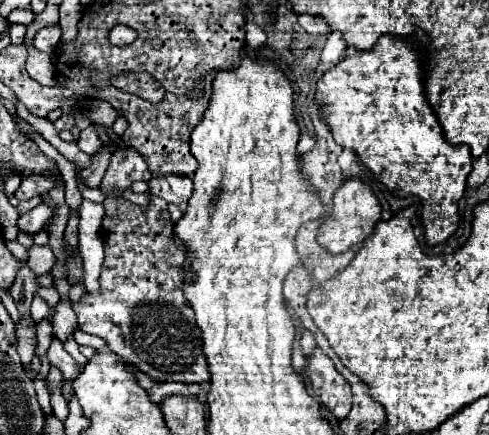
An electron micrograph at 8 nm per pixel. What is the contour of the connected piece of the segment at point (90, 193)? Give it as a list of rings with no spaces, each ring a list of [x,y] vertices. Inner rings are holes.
[[[75,166],[75,173],[76,173],[76,181],[78,189],[84,199],[91,200],[93,202],[99,202],[103,203],[105,196],[103,196],[101,190],[99,188],[97,189],[90,189],[87,187],[83,181],[83,179],[80,177],[80,169]]]

